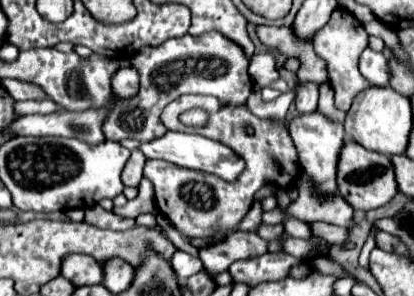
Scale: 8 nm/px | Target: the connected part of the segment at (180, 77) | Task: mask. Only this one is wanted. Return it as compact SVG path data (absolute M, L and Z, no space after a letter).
M217 31L199 37L183 35L167 39L157 47L141 47L141 51L137 51L137 63L139 61L143 61L141 89L135 97L121 101L107 117L103 125L107 141L137 139L141 143L147 143L159 139L167 133L159 119L161 111L179 95L213 95L221 101L221 105L245 105L247 97L253 91L253 81L247 73L249 59L243 47L237 47L237 43L225 39L225 35Z

